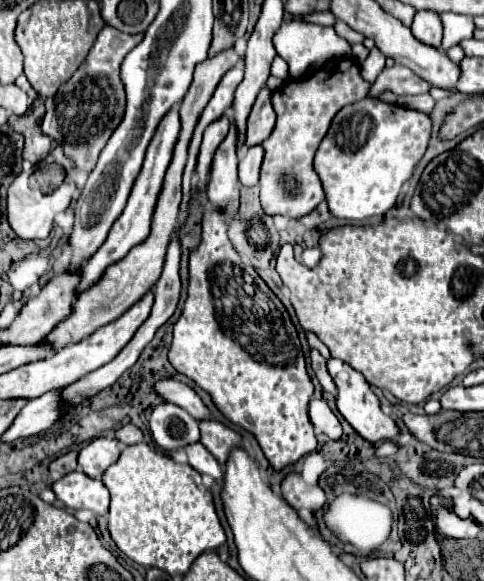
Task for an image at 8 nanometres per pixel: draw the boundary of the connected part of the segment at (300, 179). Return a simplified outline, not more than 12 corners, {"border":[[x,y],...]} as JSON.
{"border":[[352,58],[272,92],[266,214],[302,218],[324,200],[314,154],[332,118],[370,94]]}

